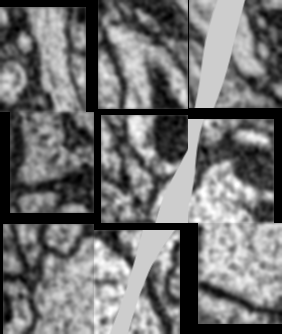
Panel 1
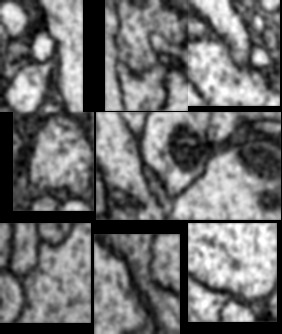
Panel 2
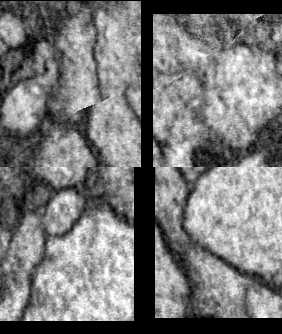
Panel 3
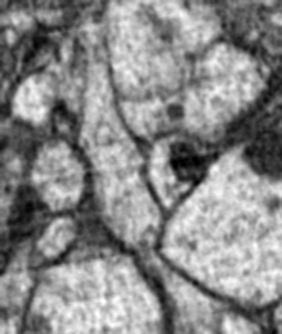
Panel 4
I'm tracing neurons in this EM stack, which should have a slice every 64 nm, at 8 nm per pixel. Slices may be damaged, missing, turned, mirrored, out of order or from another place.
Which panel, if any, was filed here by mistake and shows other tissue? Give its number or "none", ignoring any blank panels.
none

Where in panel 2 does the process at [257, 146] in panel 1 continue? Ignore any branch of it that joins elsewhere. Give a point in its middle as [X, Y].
[272, 130]

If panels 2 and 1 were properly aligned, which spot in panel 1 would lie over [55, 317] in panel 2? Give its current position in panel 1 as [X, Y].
[64, 333]

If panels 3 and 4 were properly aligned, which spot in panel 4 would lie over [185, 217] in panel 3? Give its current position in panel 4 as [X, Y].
[160, 243]

